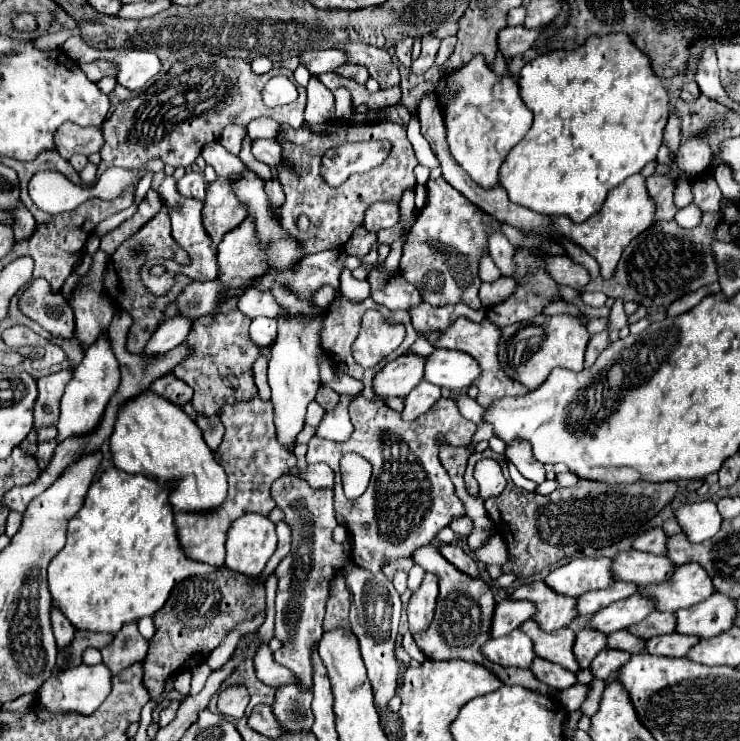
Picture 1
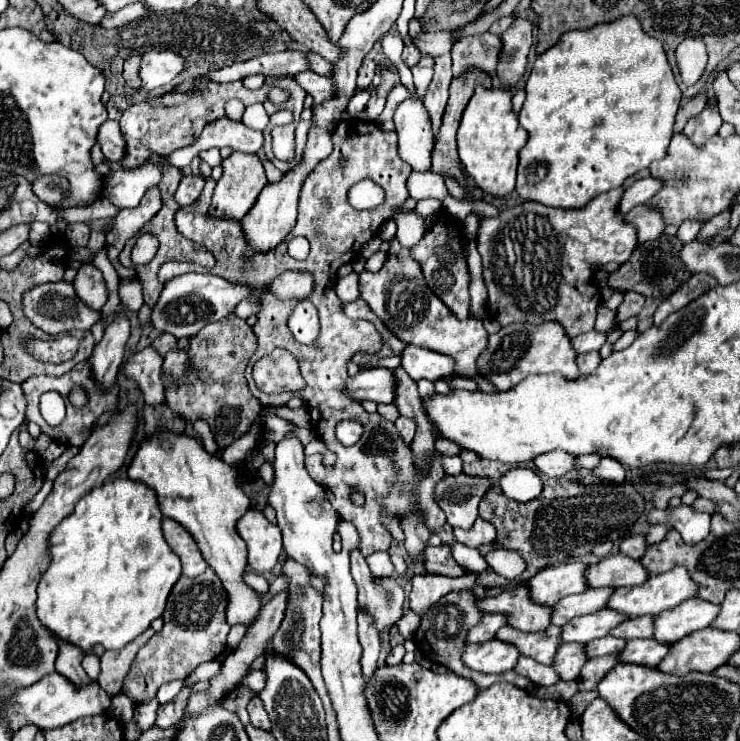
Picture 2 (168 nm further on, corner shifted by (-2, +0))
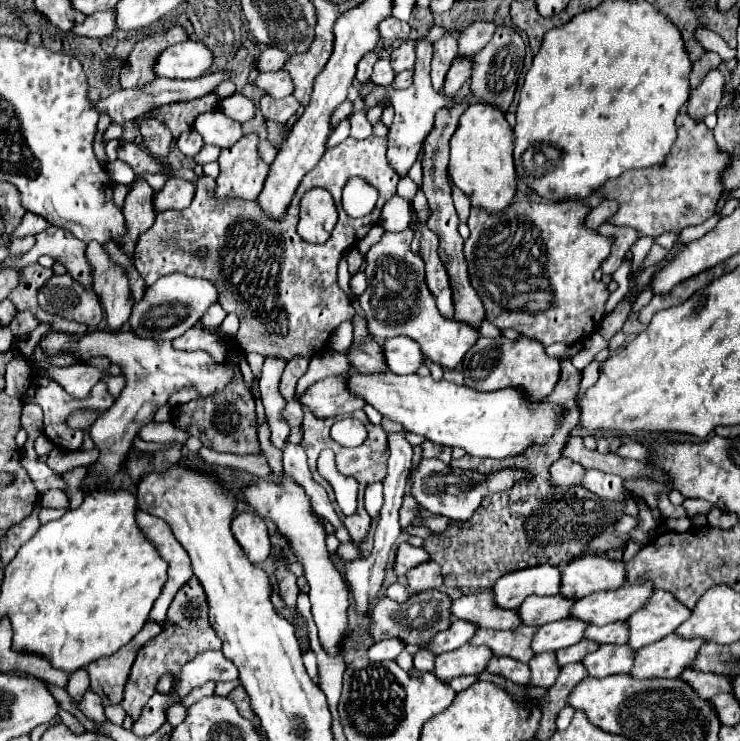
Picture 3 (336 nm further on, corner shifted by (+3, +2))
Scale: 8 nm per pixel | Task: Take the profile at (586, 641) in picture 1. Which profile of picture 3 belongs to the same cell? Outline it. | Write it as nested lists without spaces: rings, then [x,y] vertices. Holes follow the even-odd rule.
[[[538,653],[532,657],[532,661],[528,663],[530,671],[532,671],[532,685],[538,687],[552,687],[560,675],[560,665],[556,661],[556,653]]]

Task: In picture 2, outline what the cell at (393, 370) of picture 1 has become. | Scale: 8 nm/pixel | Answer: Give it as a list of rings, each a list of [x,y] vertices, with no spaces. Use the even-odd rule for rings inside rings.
[[[367,369],[359,371],[355,377],[347,379],[347,393],[357,403],[375,401],[375,403],[393,403],[395,399],[395,379],[391,369]]]

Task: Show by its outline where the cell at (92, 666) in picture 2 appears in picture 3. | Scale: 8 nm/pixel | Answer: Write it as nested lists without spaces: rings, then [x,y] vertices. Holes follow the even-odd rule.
[[[78,669],[78,671],[70,673],[68,677],[70,677],[70,681],[68,681],[68,693],[70,693],[70,695],[74,697],[74,701],[78,703],[80,697],[82,697],[82,693],[84,693],[84,691],[88,689],[88,685],[90,685],[88,671],[86,671],[86,669]]]

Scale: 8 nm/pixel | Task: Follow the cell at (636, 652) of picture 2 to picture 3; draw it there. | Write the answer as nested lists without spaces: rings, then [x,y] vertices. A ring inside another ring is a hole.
[[[602,645],[598,651],[586,655],[582,663],[590,677],[608,677],[616,673],[630,673],[636,651],[630,645]]]

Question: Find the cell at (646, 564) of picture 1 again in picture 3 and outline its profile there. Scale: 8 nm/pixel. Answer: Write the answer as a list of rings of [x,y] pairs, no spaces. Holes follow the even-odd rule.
[[[584,555],[562,567],[560,593],[582,599],[596,591],[620,589],[626,583],[626,563],[600,555]]]

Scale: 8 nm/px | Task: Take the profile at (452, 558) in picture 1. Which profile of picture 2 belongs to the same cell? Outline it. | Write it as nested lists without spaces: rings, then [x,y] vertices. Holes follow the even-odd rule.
[[[447,545],[427,547],[423,553],[423,565],[427,573],[437,573],[437,575],[447,575],[447,577],[465,575],[463,567],[451,557],[451,549]]]

